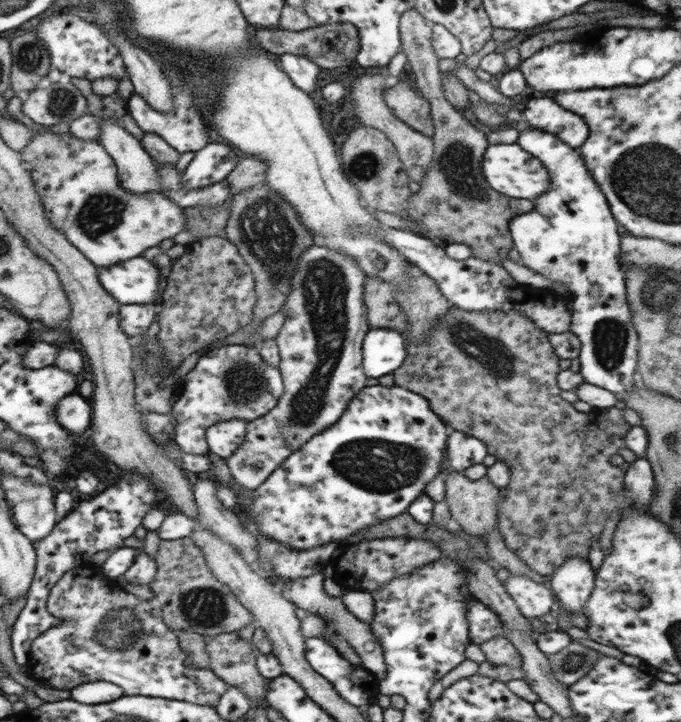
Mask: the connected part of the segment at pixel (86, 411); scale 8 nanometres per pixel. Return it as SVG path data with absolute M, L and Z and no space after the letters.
M78 391L64 396L56 403L56 420L68 432L84 433L92 422L90 400Z

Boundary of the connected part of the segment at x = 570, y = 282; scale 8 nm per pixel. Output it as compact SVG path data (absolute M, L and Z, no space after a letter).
M534 128L519 132L517 143L542 161L549 172L550 183L546 192L533 201L534 207L529 213L512 217L510 234L514 247L520 253L524 266L565 283L572 292L572 297L569 298L573 311L570 330L581 342L578 358L582 377L588 383L600 385L614 394L628 395L638 389L635 386L639 383L638 333L632 323L632 313L626 298L625 273L619 262L621 236L618 234L618 223L611 213L606 195L588 173L578 147L571 147L556 135Z

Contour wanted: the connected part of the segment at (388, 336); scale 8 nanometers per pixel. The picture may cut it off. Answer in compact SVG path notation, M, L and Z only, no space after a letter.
M369 328L362 344L364 374L380 378L394 373L405 362L406 342L402 333L389 328Z

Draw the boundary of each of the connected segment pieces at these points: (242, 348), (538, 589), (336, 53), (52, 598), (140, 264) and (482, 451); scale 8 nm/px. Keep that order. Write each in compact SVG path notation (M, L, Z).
M231 344L226 347L219 347L214 351L207 351L207 354L200 357L196 366L183 378L181 385L181 396L174 403L172 411L169 413L176 418L176 430L174 430L174 440L180 449L186 453L204 455L209 451L206 442L206 431L208 427L224 422L224 420L254 420L270 412L281 399L284 390L279 367L266 365L258 349L248 347L244 344Z
M510 575L503 585L516 607L527 619L536 620L550 613L556 603L547 583L536 583L528 575Z
M324 24L292 32L280 28L273 29L256 29L254 32L256 41L260 43L260 48L268 53L276 55L294 54L308 58L311 62L323 69L334 69L339 66L348 66L357 61L358 39L357 29L352 24Z
M94 564L75 565L66 571L51 587L47 601L47 612L60 620L55 627L42 632L30 644L26 665L34 680L44 686L71 690L86 683L106 681L114 683L128 696L165 698L201 705L215 706L224 695L228 684L208 668L198 668L189 660L187 652L179 645L175 631L163 621L162 615L152 615L151 601L141 600L122 588L117 579L111 579Z
M142 255L110 268L98 268L102 286L122 306L152 304L160 296L162 274L154 262Z
M454 431L447 440L447 460L456 472L481 464L488 450L485 442L462 431Z

